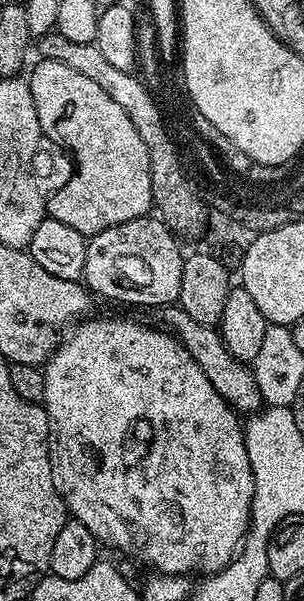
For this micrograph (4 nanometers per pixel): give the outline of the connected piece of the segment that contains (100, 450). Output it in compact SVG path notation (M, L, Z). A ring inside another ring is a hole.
M94 317L82 319L77 322L63 336L58 350L53 353L50 360L44 366L44 399L41 404L46 410L46 414L50 416L52 426L53 448L50 450L50 466L52 467L52 479L56 483L56 491L64 499L67 514L73 520L84 523L84 527L88 527L88 531L92 531L99 543L106 545L110 549L119 549L122 553L127 553L130 557L135 557L138 561L143 561L146 565L151 565L151 570L160 573L176 573L179 575L195 575L194 573L202 573L201 575L213 575L221 571L228 562L234 560L245 536L246 530L250 527L250 508L252 507L252 495L254 494L254 480L252 479L252 467L248 463L248 451L246 450L246 435L244 432L243 422L240 420L239 414L231 408L231 405L222 398L212 387L212 383L208 383L208 379L204 375L204 371L200 371L200 367L196 363L196 359L192 359L188 355L185 345L174 336L173 333L165 328L157 327L153 329L150 325L145 325L142 321L133 321L130 317Z

